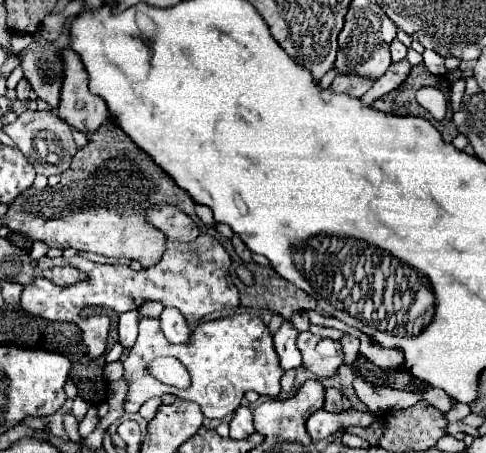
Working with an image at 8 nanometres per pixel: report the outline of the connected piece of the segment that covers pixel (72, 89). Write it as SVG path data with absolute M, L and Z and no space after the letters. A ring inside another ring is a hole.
M61 49L61 63L65 63L65 77L61 85L59 117L69 125L85 131L95 131L107 117L107 103L87 89L89 77L81 57L71 49Z

